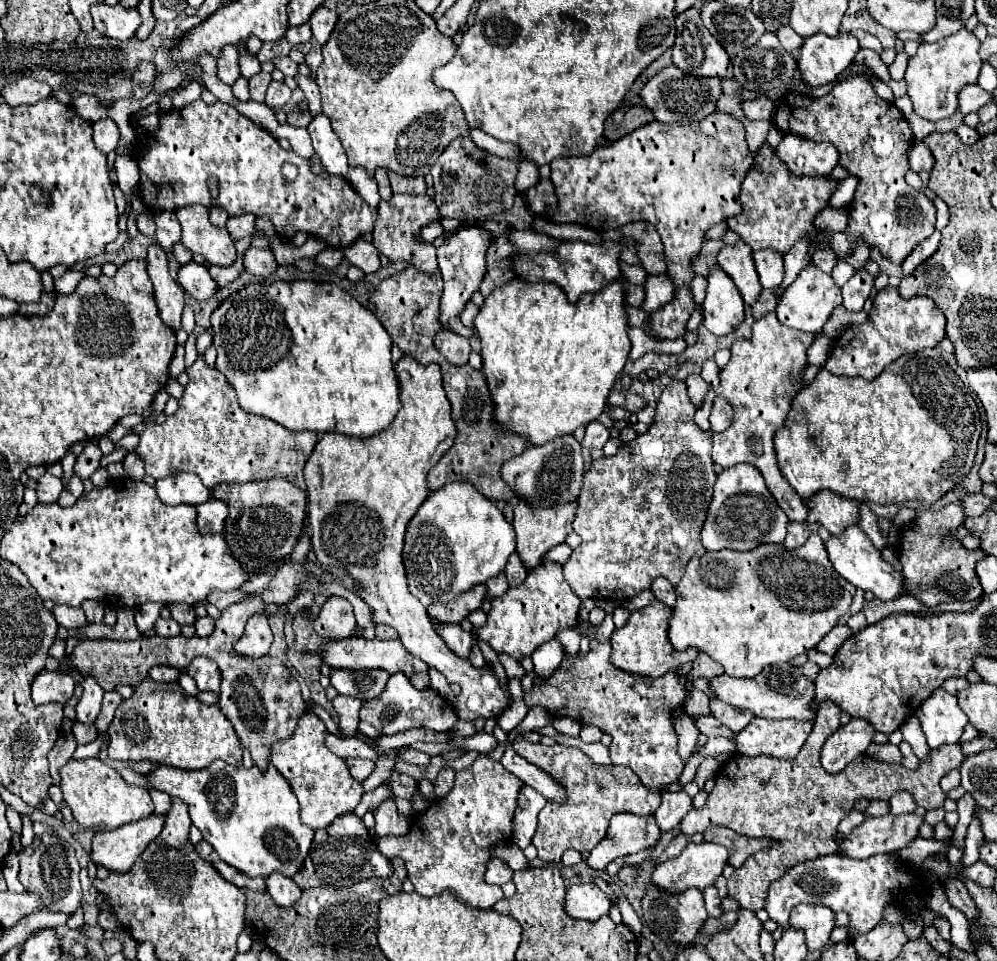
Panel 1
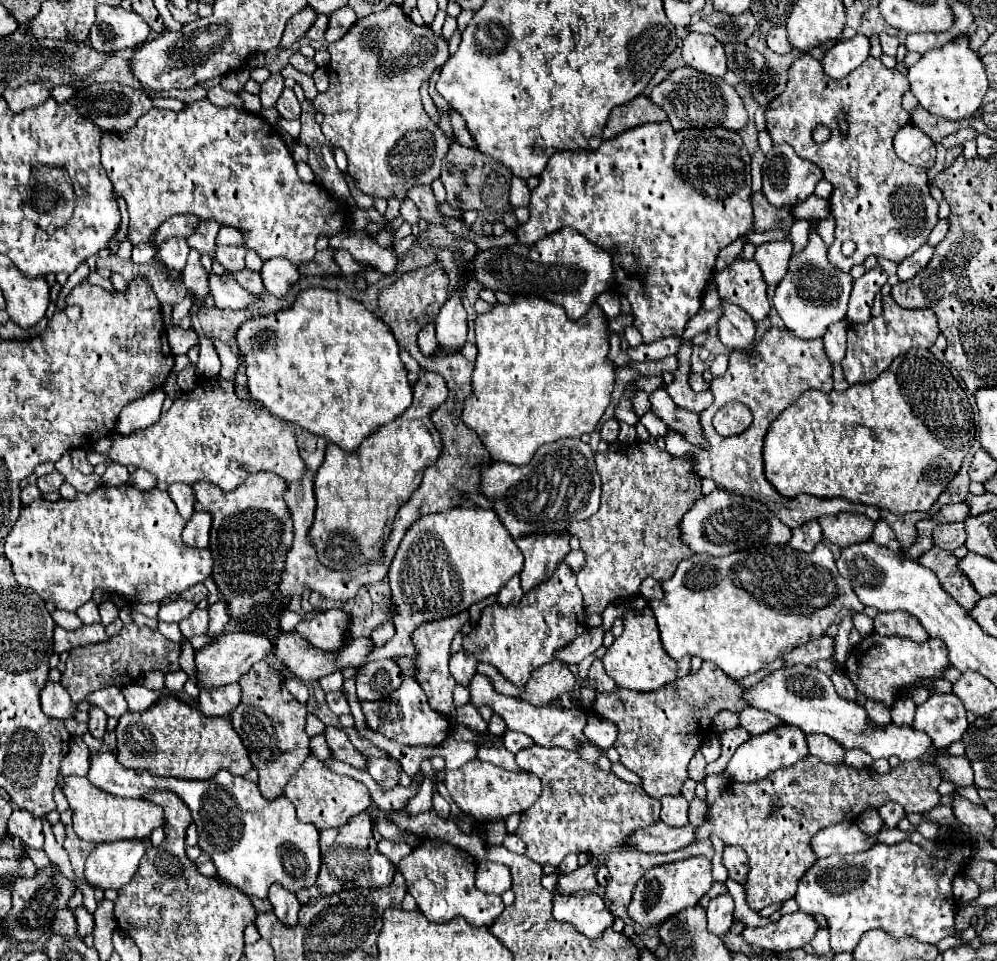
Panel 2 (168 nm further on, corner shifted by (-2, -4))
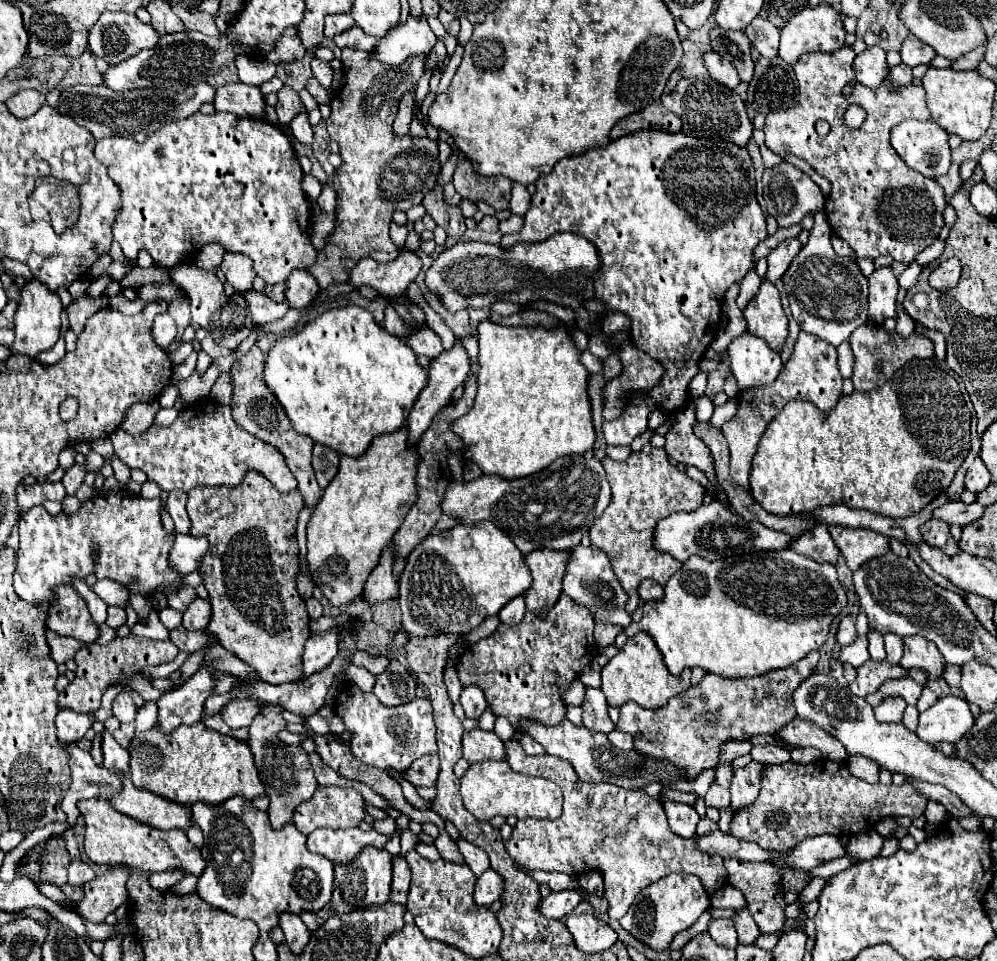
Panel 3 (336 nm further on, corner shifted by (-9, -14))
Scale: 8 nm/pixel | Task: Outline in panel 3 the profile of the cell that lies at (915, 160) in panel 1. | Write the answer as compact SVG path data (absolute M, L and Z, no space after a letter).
M908 120L898 124L892 132L892 146L912 170L926 178L938 178L948 172L948 134L932 120Z

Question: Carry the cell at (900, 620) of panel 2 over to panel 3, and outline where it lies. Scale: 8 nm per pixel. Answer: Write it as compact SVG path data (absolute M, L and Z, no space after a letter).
M904 636L904 656L900 660L902 668L920 668L926 670L930 680L936 680L942 676L944 670L944 658L938 652L936 644L922 638L922 636Z

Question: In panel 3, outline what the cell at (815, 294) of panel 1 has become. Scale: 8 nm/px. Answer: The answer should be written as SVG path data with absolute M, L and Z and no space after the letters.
M816 212L808 244L792 260L782 276L792 318L806 334L838 346L848 342L852 332L868 322L868 280L852 258L842 258L832 250L832 228L824 212Z

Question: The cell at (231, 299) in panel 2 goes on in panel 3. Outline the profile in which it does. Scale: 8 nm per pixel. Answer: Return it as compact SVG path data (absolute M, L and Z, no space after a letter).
M248 290L242 292L246 304L248 304L248 312L252 314L252 320L256 324L268 324L274 320L280 320L286 312L288 312L288 302L274 302L270 300L264 292L256 292L256 290Z

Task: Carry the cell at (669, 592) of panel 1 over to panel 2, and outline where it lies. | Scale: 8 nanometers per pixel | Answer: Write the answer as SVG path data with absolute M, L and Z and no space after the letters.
M645 578L641 582L641 594L645 596L645 600L655 600L655 598L663 598L663 590L661 584L655 578Z

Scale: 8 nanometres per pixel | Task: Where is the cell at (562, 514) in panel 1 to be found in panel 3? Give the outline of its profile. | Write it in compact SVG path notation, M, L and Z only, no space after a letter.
M542 548L526 554L524 560L534 578L532 586L524 592L526 608L538 616L546 616L562 592L562 578L566 572L566 560L570 560L570 552Z

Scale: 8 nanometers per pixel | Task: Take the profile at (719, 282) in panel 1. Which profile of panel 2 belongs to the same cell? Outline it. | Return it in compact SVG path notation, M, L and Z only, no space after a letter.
M723 302L723 306L725 306L725 314L717 322L721 342L729 350L755 354L755 322L753 322L753 318L745 310L739 310L739 306L731 306L729 302Z

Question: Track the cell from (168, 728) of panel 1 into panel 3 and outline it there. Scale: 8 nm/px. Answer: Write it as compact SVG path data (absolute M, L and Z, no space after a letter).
M204 722L176 728L170 736L158 732L158 726L154 726L152 730L134 736L128 752L130 780L136 788L150 790L186 806L192 806L194 802L220 804L236 794L244 796L246 800L264 796L264 786L258 778L248 744L220 734L208 728Z

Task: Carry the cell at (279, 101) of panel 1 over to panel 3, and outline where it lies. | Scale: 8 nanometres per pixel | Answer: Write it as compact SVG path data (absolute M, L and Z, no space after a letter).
M306 112L298 114L290 122L290 130L292 130L294 138L300 140L302 144L312 144L312 126L310 126L310 120L308 120L308 114Z

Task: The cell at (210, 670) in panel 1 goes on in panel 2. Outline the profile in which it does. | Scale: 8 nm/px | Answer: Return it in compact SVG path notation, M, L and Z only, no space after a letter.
M239 684L223 686L219 690L207 690L207 694L199 694L199 710L211 718L229 718L229 714L241 702L241 688Z

